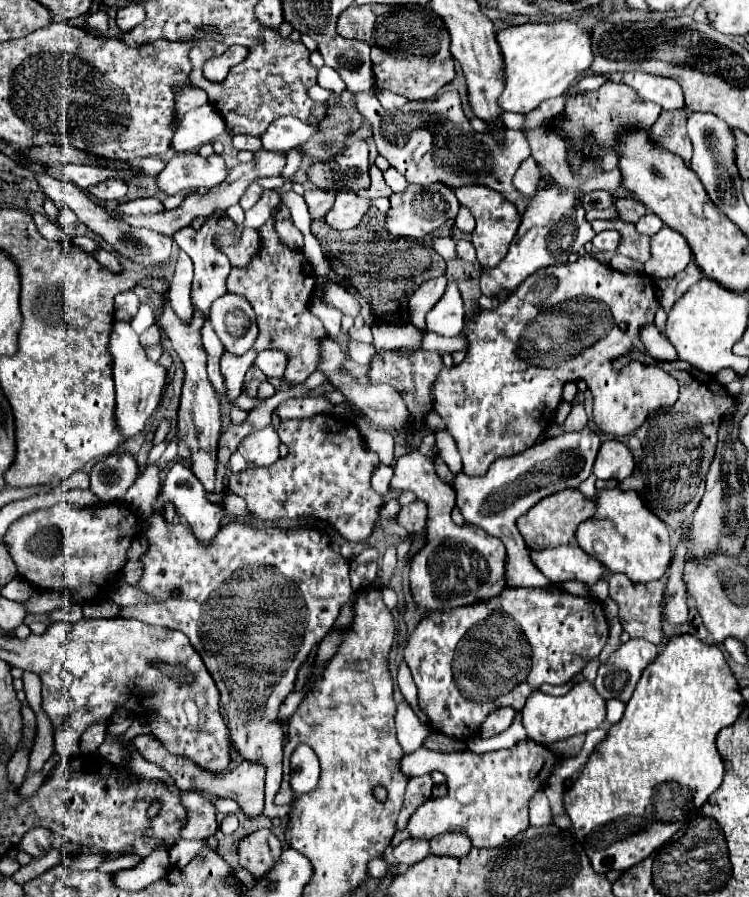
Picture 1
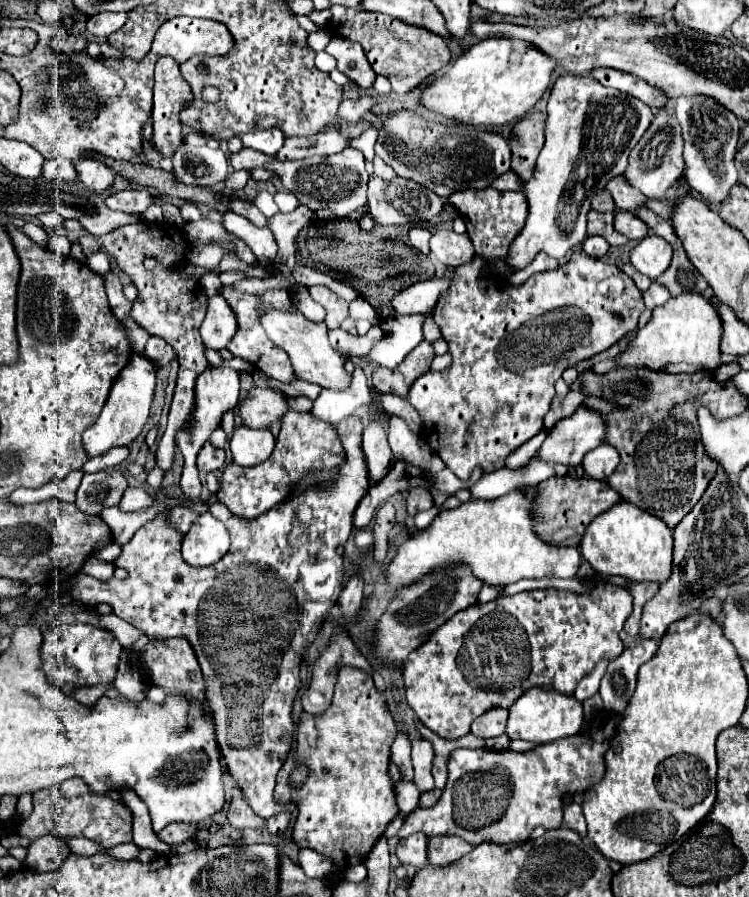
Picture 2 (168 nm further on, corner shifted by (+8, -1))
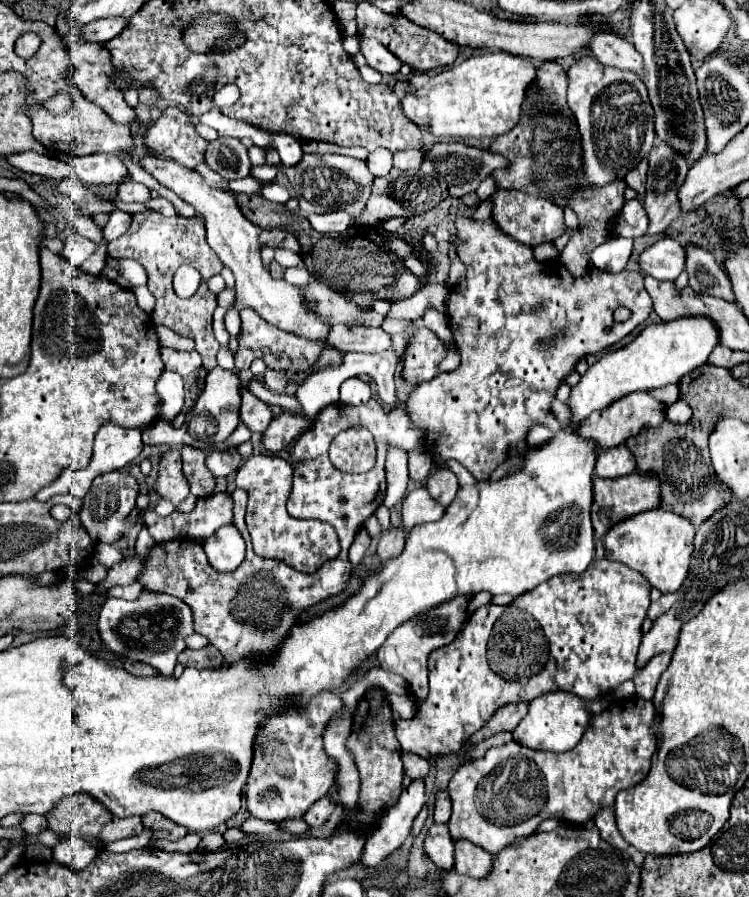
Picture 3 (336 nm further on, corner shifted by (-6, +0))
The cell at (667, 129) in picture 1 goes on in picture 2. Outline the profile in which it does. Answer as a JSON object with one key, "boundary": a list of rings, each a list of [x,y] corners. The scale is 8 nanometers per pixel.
{"boundary":[[[664,108],[654,116],[654,122],[642,136],[642,140],[632,148],[628,168],[624,176],[628,182],[638,188],[646,198],[662,198],[666,190],[680,178],[684,170],[684,158],[682,158],[682,132],[678,130],[678,120],[674,114],[668,114]]]}

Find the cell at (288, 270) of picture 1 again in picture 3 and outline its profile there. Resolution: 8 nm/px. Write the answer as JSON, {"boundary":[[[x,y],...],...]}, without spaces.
{"boundary":[[[242,309],[240,311],[240,317],[242,317],[242,331],[240,331],[240,337],[238,337],[238,351],[234,355],[236,359],[236,369],[248,369],[250,363],[254,359],[262,359],[268,369],[278,369],[278,371],[292,371],[292,373],[298,373],[298,371],[304,371],[308,369],[316,357],[320,355],[320,347],[316,347],[316,343],[312,341],[306,341],[306,339],[298,339],[290,333],[284,333],[280,329],[274,329],[270,323],[266,323],[258,313],[254,313],[252,309]]]}

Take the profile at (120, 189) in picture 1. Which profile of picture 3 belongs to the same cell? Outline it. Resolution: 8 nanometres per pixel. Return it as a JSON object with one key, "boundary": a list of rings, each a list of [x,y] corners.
{"boundary":[[[94,153],[86,157],[74,157],[72,161],[76,175],[84,183],[94,185],[120,185],[128,177],[126,165],[108,153]]]}

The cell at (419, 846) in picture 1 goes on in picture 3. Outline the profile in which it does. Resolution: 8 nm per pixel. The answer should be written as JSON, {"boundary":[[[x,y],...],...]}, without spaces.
{"boundary":[[[434,823],[428,829],[428,835],[424,839],[424,851],[428,859],[442,871],[450,871],[454,865],[454,841],[448,833],[446,825]]]}

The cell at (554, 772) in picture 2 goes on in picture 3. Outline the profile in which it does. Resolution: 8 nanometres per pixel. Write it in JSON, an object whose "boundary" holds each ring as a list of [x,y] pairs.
{"boundary":[[[630,697],[624,699],[624,703],[610,705],[598,717],[594,717],[588,733],[584,733],[584,737],[580,739],[580,745],[576,745],[576,749],[568,753],[536,751],[510,741],[502,747],[488,749],[480,759],[460,765],[448,785],[452,799],[452,817],[448,821],[450,835],[454,839],[468,839],[484,847],[488,853],[496,855],[512,841],[532,835],[544,819],[558,819],[574,825],[592,821],[592,813],[596,813],[596,809],[610,807],[618,791],[634,787],[646,777],[650,769],[650,757],[656,749],[656,737],[650,731],[654,717],[656,709],[652,701]]]}

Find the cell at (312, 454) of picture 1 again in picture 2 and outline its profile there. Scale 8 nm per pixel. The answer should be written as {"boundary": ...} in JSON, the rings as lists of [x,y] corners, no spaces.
{"boundary":[[[288,412],[282,418],[282,430],[276,440],[276,448],[268,460],[258,466],[238,466],[228,464],[222,472],[222,486],[218,490],[218,500],[228,506],[234,516],[252,520],[268,512],[272,506],[280,504],[292,490],[292,486],[310,470],[332,470],[340,466],[346,458],[342,442],[334,426],[318,420],[312,412]]]}

